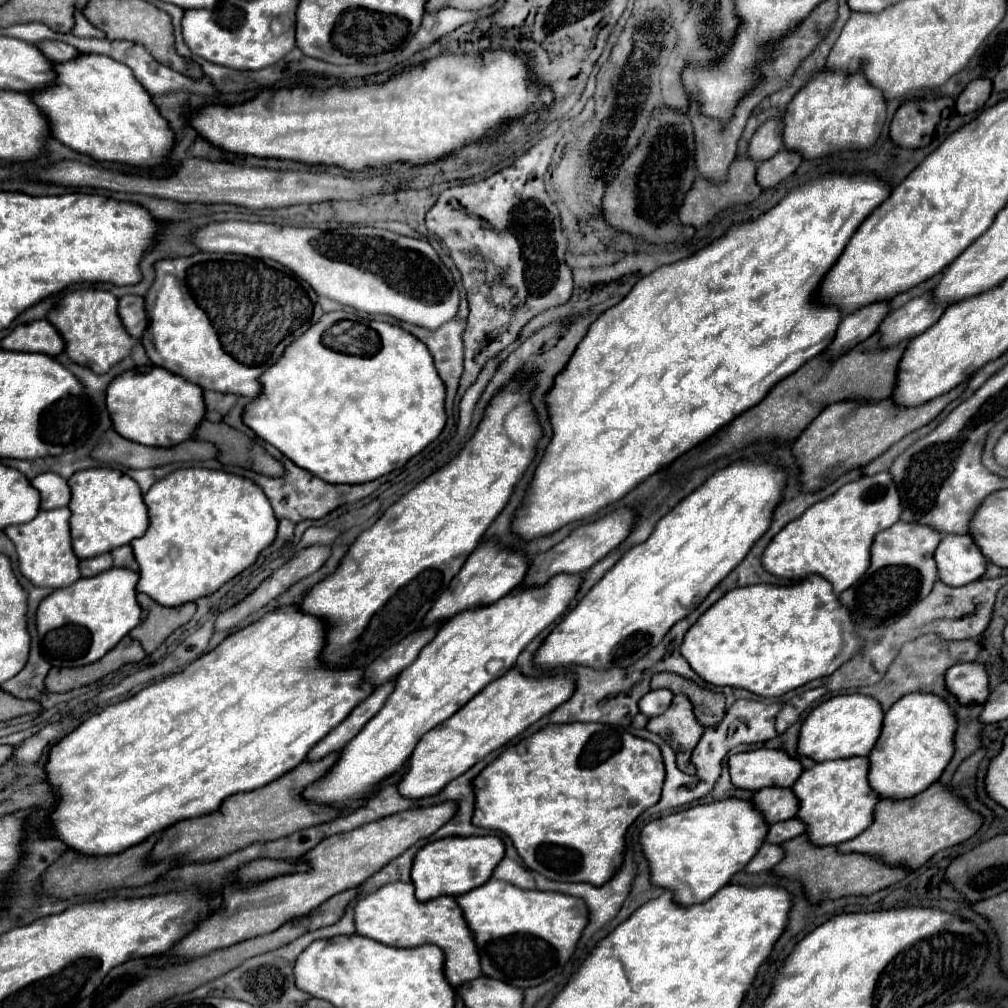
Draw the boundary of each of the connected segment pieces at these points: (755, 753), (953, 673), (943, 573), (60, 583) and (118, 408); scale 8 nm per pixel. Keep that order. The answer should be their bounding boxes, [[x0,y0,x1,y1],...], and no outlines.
[[729,750,803,790],[945,662,989,704],[935,534,987,586],[5,508,81,588],[107,366,205,446]]

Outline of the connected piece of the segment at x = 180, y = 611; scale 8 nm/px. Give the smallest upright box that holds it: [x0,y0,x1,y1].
[131,594,197,654]

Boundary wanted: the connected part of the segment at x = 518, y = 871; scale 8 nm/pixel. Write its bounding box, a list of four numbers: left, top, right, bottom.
[493,858,535,888]

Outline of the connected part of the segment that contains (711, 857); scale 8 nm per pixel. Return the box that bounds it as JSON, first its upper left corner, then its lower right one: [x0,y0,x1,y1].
[639,798,769,906]

